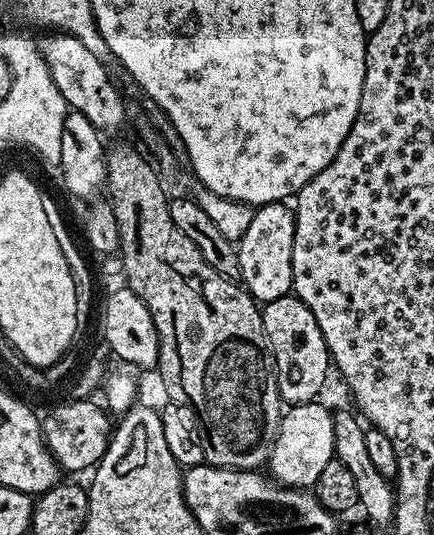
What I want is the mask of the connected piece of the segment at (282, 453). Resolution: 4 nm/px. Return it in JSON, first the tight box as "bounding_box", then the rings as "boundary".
{"bounding_box":[269,402,335,488],"boundary":[[[322,402],[300,403],[292,406],[279,420],[279,434],[269,447],[270,478],[285,487],[314,488],[321,469],[335,458],[332,412],[322,407]]]}

